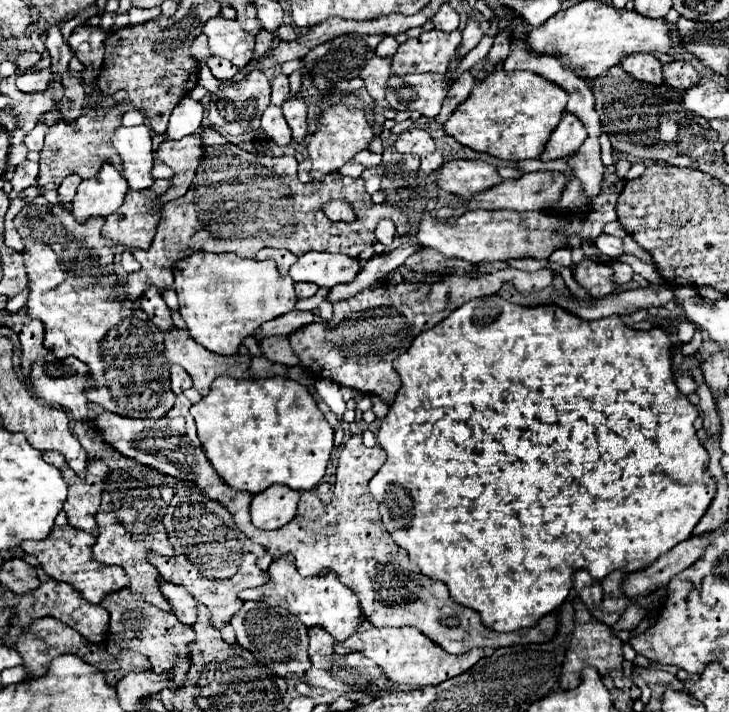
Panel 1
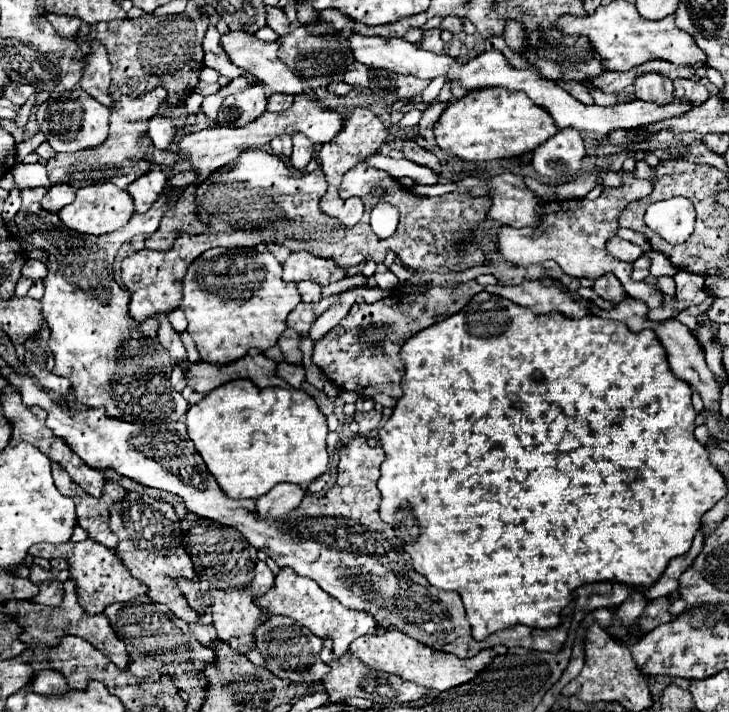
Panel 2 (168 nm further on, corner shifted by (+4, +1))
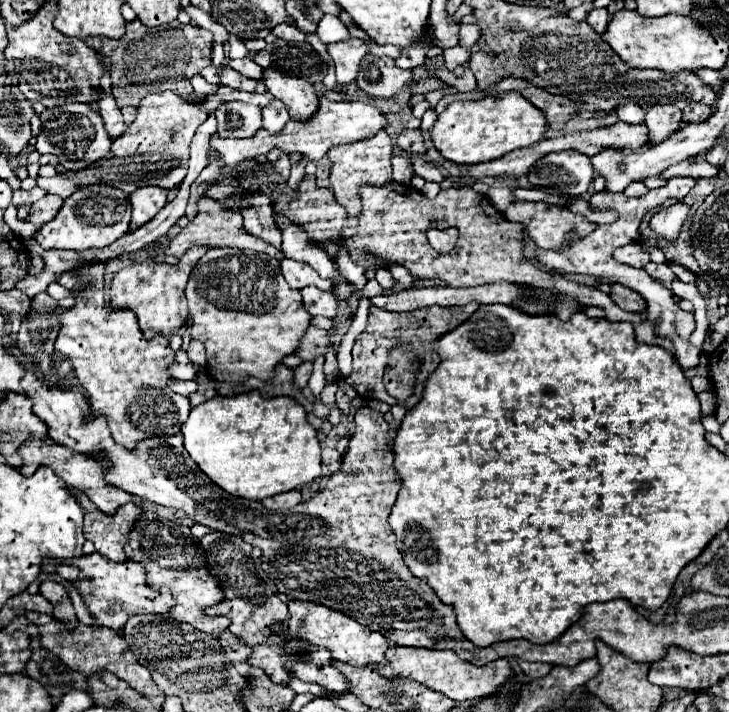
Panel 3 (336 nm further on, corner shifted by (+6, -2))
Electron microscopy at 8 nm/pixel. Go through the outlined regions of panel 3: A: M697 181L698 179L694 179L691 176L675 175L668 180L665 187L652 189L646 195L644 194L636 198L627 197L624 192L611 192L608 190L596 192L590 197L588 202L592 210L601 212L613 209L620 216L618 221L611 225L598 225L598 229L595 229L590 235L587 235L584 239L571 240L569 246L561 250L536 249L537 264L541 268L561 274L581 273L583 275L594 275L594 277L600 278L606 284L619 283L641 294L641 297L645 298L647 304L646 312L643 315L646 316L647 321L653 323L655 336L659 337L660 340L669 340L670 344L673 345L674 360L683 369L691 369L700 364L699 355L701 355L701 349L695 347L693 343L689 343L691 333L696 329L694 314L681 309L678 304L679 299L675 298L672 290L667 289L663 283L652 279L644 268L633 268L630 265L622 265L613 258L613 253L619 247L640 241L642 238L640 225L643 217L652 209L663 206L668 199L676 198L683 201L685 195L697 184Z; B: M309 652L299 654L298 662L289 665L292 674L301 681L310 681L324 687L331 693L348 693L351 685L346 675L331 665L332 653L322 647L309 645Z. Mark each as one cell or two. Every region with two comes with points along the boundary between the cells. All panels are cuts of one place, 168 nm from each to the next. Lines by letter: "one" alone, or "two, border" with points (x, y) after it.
A: one
B: one

